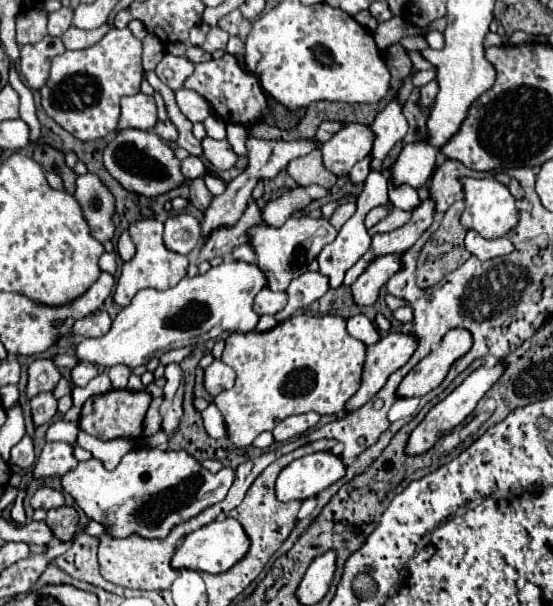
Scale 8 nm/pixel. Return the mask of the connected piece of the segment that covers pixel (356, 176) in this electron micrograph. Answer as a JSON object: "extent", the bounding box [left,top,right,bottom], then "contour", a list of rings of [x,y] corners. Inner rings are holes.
{"extent":[349,156,371,184],"contour":[[[367,156],[365,160],[361,160],[361,162],[357,162],[357,164],[353,166],[353,170],[349,172],[349,178],[351,178],[353,184],[363,182],[363,180],[367,178],[367,174],[369,174],[369,164],[371,164],[371,156]]]}

